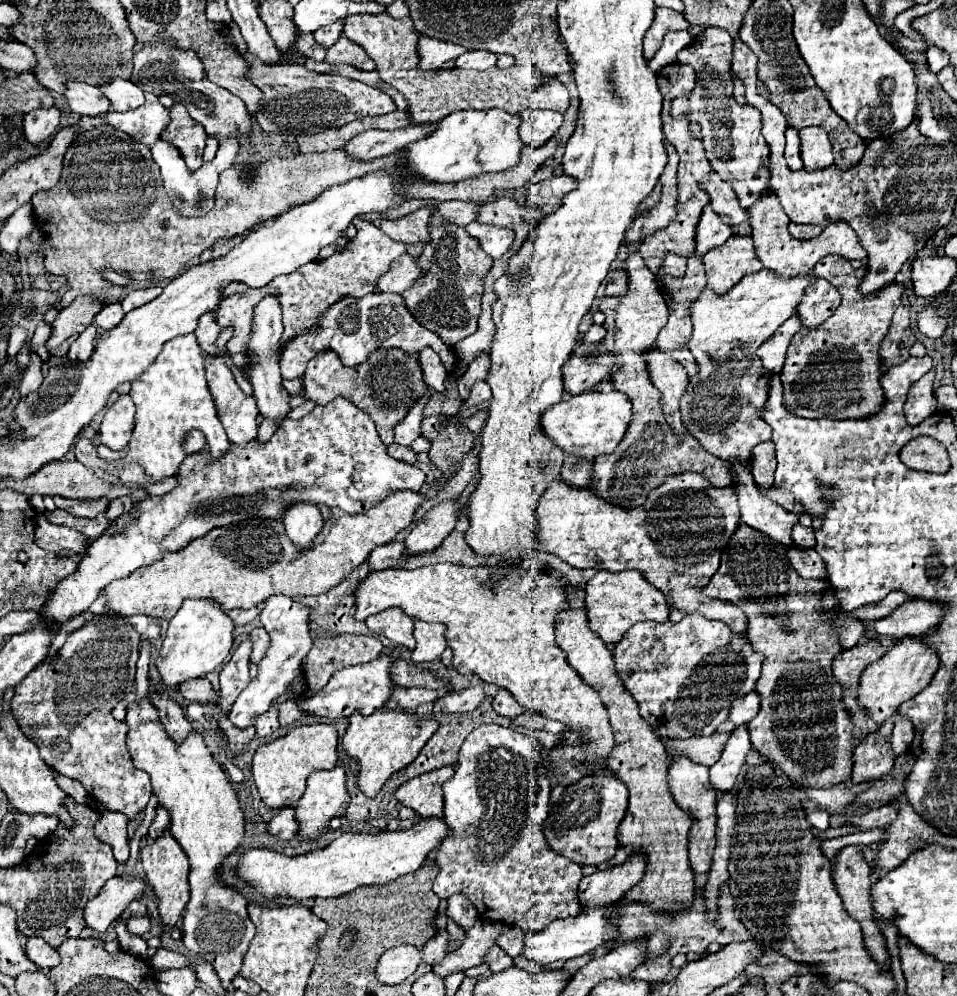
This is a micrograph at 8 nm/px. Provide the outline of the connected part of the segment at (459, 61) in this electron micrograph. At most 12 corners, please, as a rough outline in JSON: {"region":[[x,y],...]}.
{"region":[[482,50],[464,52],[456,68],[488,70],[496,64],[496,54]]}

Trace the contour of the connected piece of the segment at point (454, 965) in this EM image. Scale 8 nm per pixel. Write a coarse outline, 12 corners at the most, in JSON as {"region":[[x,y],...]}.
{"region":[[478,920],[462,948],[432,966],[446,978],[484,962],[502,924]]}

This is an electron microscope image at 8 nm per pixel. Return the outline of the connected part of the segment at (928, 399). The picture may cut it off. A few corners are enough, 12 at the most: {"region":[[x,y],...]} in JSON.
{"region":[[934,370],[908,392],[906,422],[916,426],[936,414]]}

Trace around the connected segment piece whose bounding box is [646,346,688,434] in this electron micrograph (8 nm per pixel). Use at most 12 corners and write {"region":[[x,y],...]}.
{"region":[[654,346],[646,354],[666,422],[686,428],[678,410],[688,386],[684,366]]}

